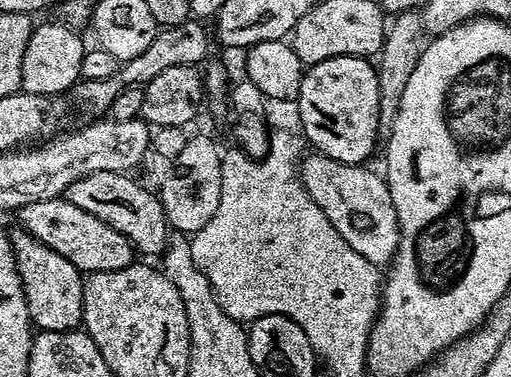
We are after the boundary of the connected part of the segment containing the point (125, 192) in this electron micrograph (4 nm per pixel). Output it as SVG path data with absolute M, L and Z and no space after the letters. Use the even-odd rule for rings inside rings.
M93 172L69 184L65 196L73 204L77 204L77 208L93 212L97 220L105 220L109 228L117 228L117 232L126 236L140 255L162 255L169 235L169 223L163 211L163 203L159 201L158 193L150 194L141 183L134 182L131 177L127 172Z

